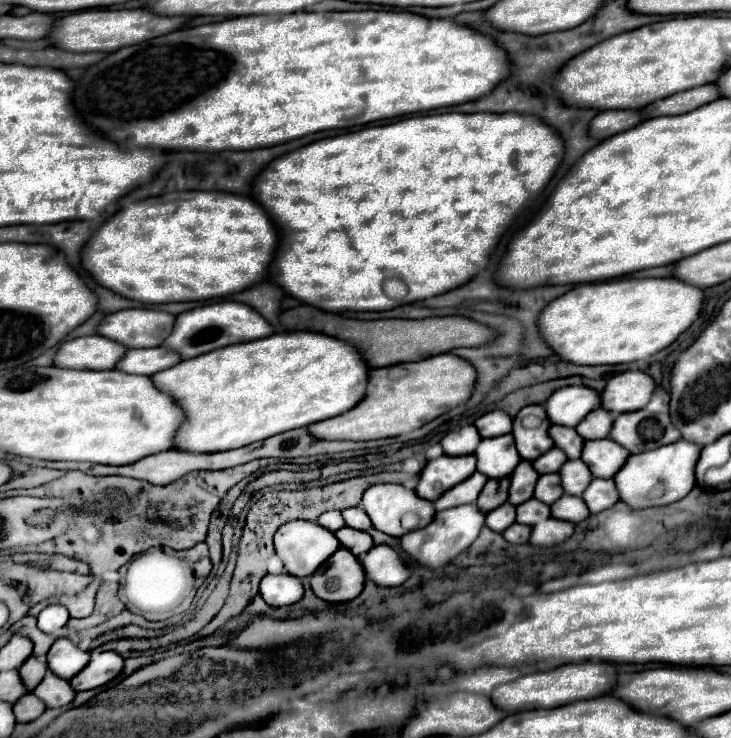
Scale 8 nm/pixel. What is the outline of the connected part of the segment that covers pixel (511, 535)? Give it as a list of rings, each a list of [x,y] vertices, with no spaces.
[[[511,524],[505,532],[503,532],[503,538],[511,544],[525,544],[529,542],[529,536],[531,536],[531,528],[529,526],[523,526],[523,524]]]

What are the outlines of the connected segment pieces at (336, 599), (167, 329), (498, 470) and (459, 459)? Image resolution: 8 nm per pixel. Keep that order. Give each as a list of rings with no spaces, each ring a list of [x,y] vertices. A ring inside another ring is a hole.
[[[339,548],[311,576],[311,588],[317,598],[339,604],[357,598],[365,584],[361,562],[345,548]]]
[[[129,308],[107,314],[97,326],[97,334],[125,348],[155,348],[171,334],[173,322],[175,316],[161,310]]]
[[[511,434],[481,440],[475,456],[477,456],[477,472],[495,480],[509,478],[517,468],[517,464],[521,462],[521,456],[513,444]]]
[[[441,456],[431,462],[421,472],[419,484],[415,488],[417,496],[435,502],[449,488],[469,478],[475,472],[475,456]]]

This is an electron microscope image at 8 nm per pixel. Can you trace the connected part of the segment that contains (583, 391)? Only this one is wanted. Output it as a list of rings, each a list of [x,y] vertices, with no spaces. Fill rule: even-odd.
[[[565,386],[547,398],[545,412],[551,424],[575,428],[597,406],[599,394],[595,390],[585,386]]]

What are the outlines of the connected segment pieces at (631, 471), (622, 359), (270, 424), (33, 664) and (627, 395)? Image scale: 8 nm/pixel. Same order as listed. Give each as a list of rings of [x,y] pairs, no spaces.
[[[679,440],[673,444],[667,444],[665,448],[655,448],[653,452],[641,452],[641,454],[629,456],[621,472],[613,476],[619,498],[633,510],[665,506],[685,498],[689,490],[693,490],[695,486],[695,464],[699,460],[699,454],[701,454],[701,448],[697,444]]]
[[[673,278],[581,284],[545,306],[537,326],[549,348],[571,364],[627,364],[667,348],[699,316],[703,290]]]
[[[289,332],[181,360],[181,364],[175,364],[165,372],[157,372],[157,376],[151,378],[155,388],[171,396],[185,412],[185,420],[177,430],[177,444],[173,448],[183,452],[219,452],[241,448],[257,440],[265,440],[293,428],[305,428],[313,422],[347,412],[365,394],[367,370],[369,368],[365,366],[361,354],[347,342],[317,332]]]
[[[29,656],[25,660],[25,664],[19,668],[19,676],[21,676],[21,682],[25,684],[27,692],[35,690],[35,686],[43,680],[45,672],[47,672],[47,664],[41,662],[41,660],[37,660],[35,656]]]
[[[627,370],[615,374],[605,390],[601,392],[601,406],[613,414],[635,412],[637,408],[645,408],[651,394],[655,390],[655,382],[641,370]]]

